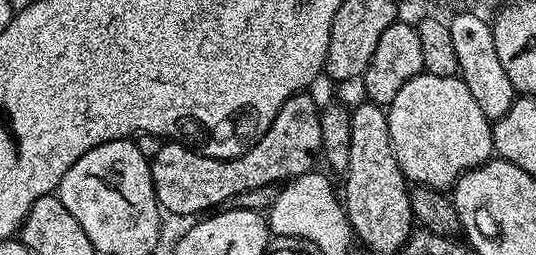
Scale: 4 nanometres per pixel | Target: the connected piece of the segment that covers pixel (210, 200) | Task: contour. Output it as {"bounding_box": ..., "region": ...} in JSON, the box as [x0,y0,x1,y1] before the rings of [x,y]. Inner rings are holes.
{"bounding_box":[149,93,321,216],"region":[[[300,93],[281,105],[273,125],[269,125],[267,132],[249,150],[237,157],[214,159],[182,141],[167,141],[159,146],[155,155],[150,156],[149,162],[160,208],[166,214],[168,211],[171,215],[198,216],[230,204],[237,193],[282,185],[296,179],[312,170],[320,155],[321,107],[315,104],[311,93]]]}

